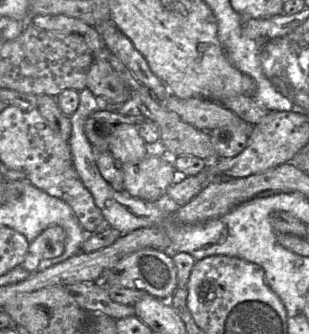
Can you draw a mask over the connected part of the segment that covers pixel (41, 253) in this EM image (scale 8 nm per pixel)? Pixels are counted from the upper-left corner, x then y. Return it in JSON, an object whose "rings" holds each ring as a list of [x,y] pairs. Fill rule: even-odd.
{"rings":[[[51,225],[29,243],[22,266],[30,273],[34,273],[41,260],[56,258],[64,252],[64,249],[64,229],[58,225]]]}

